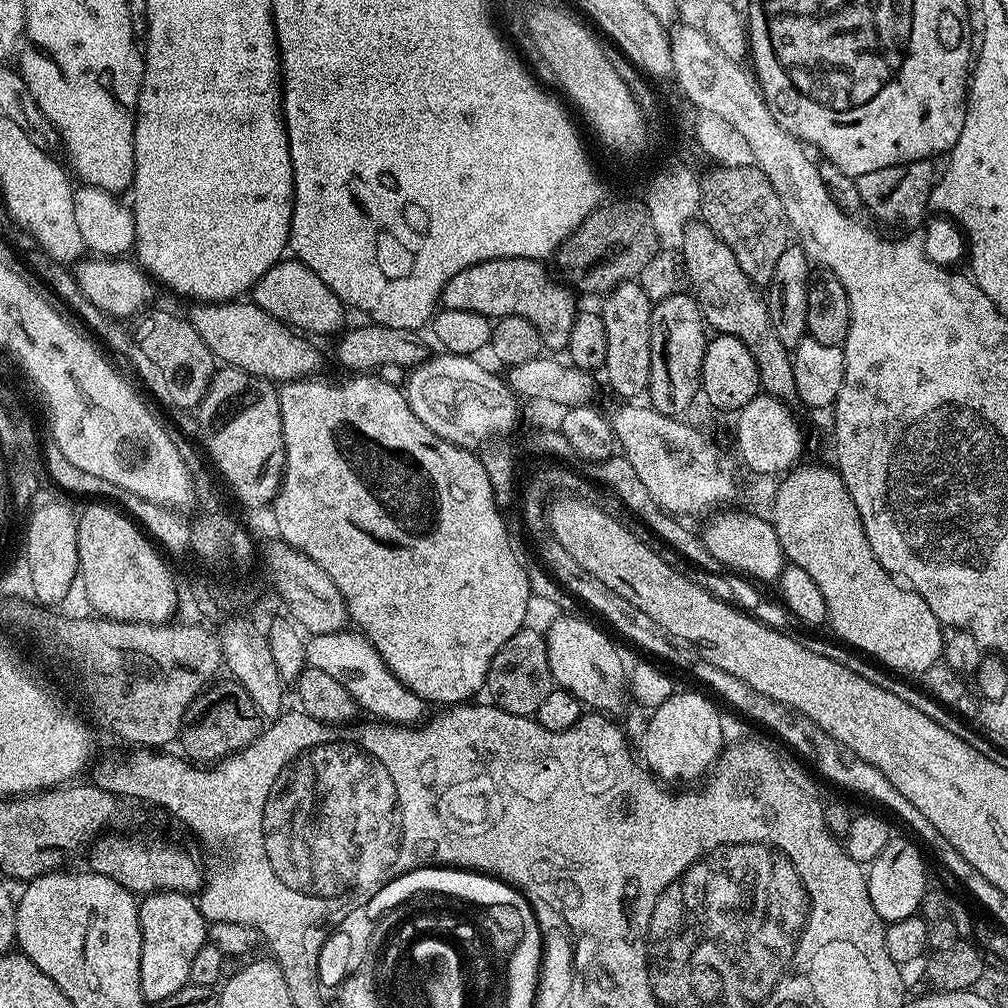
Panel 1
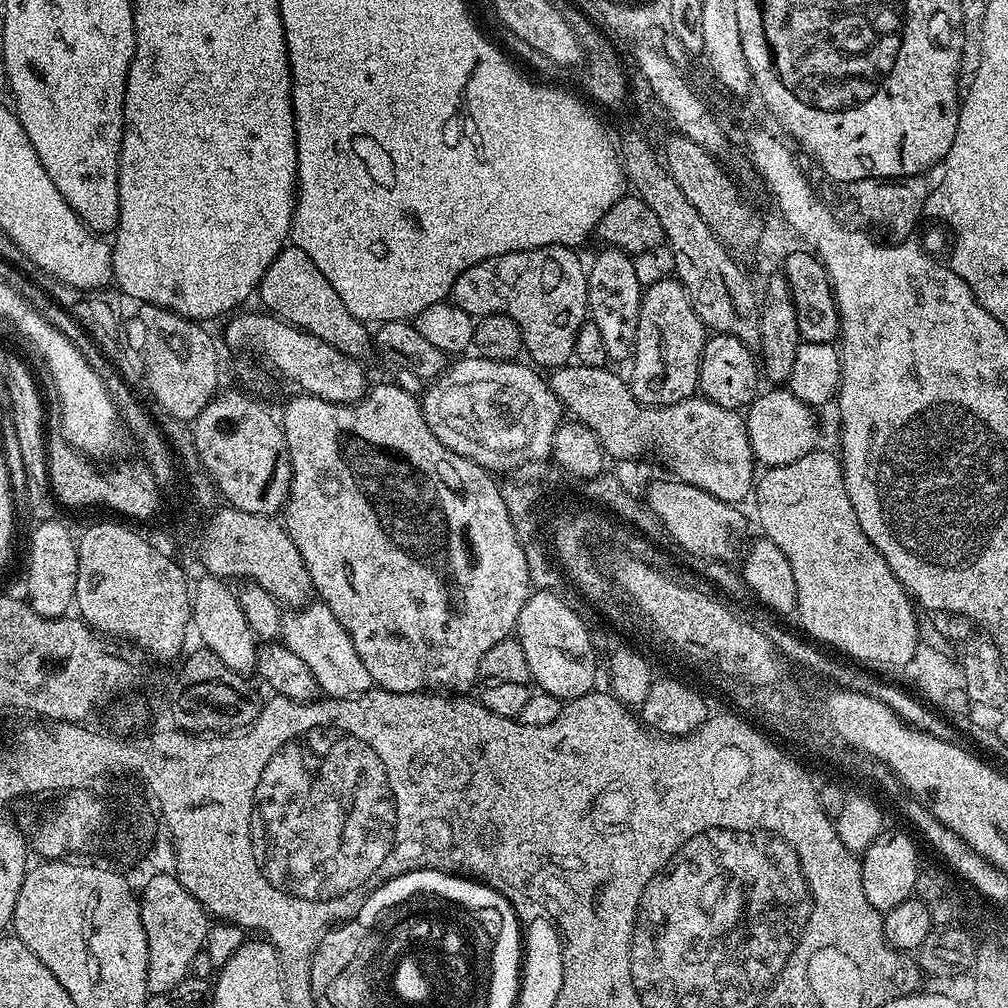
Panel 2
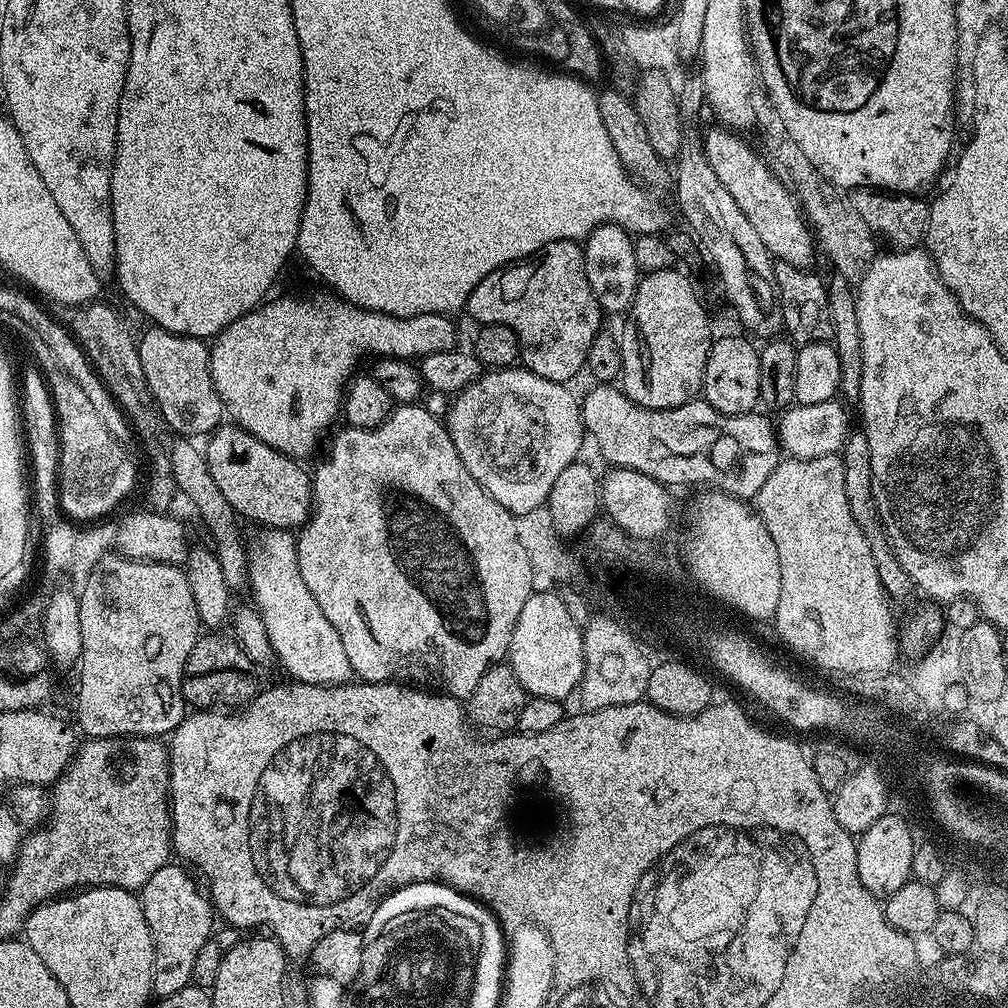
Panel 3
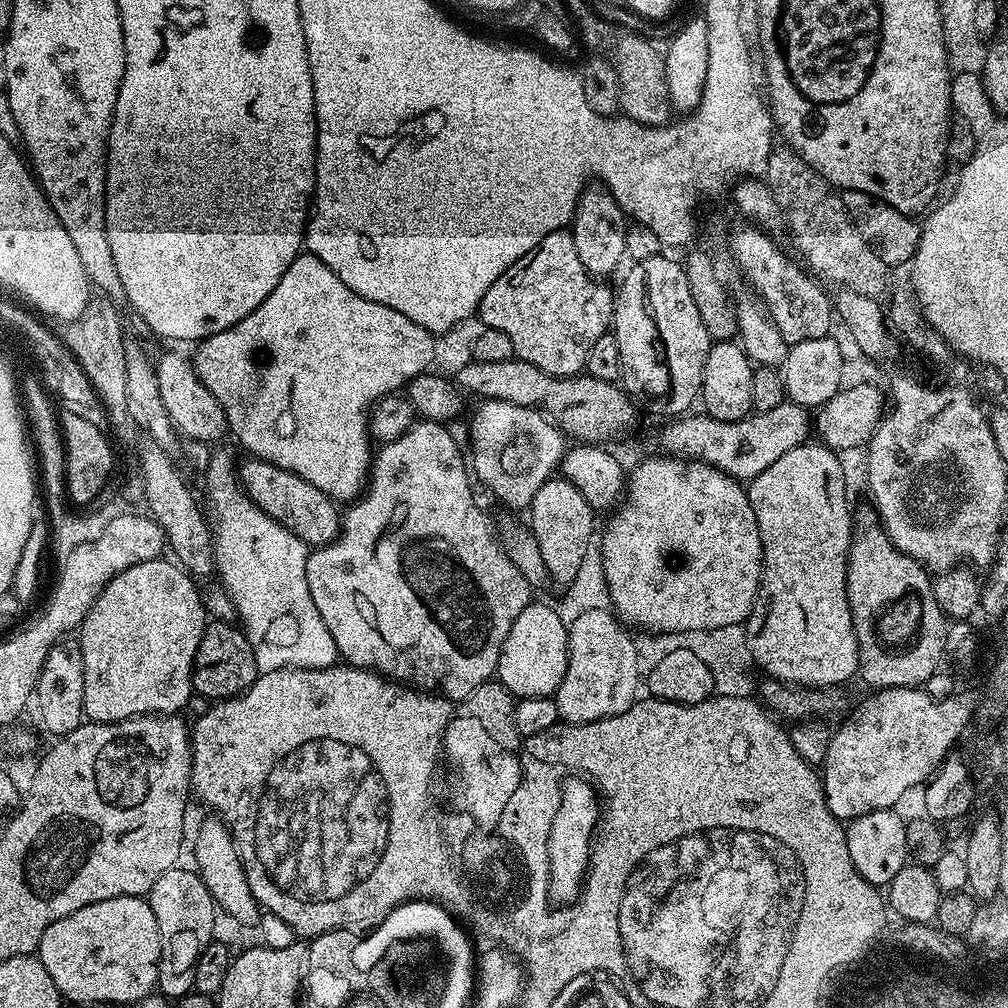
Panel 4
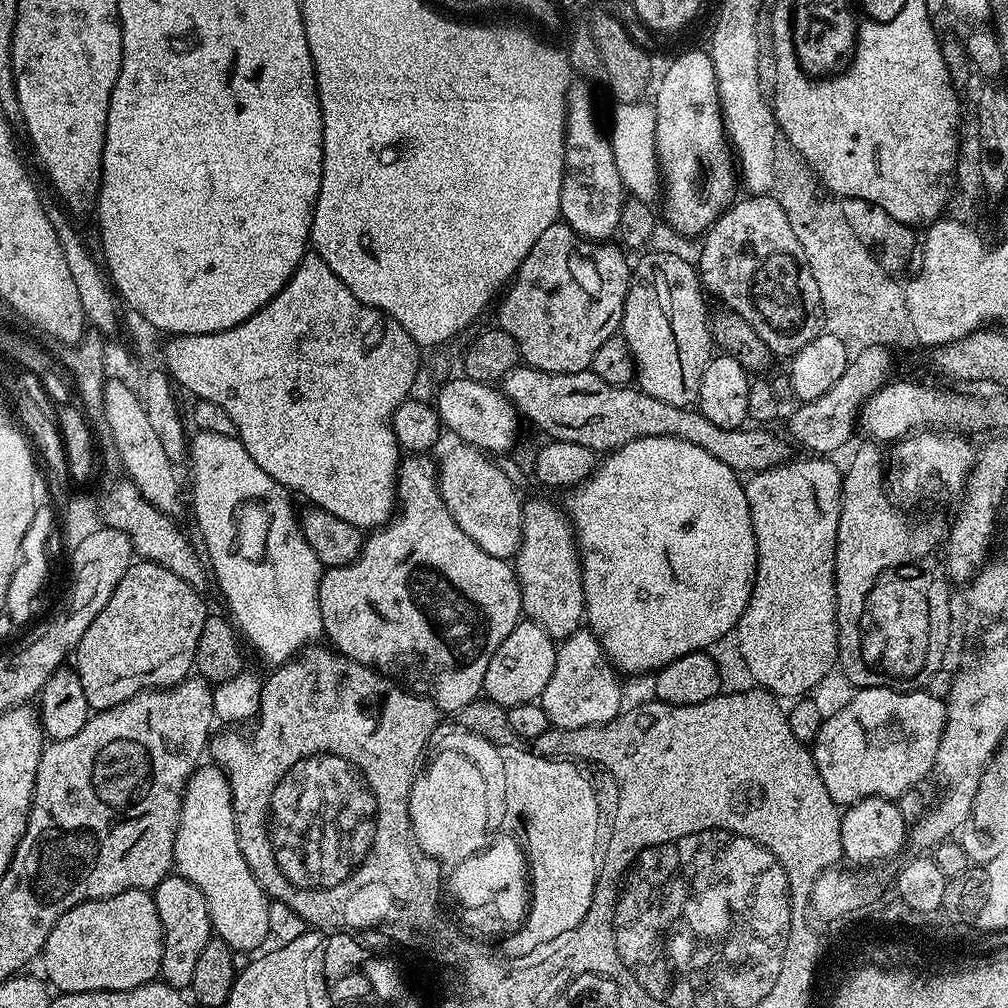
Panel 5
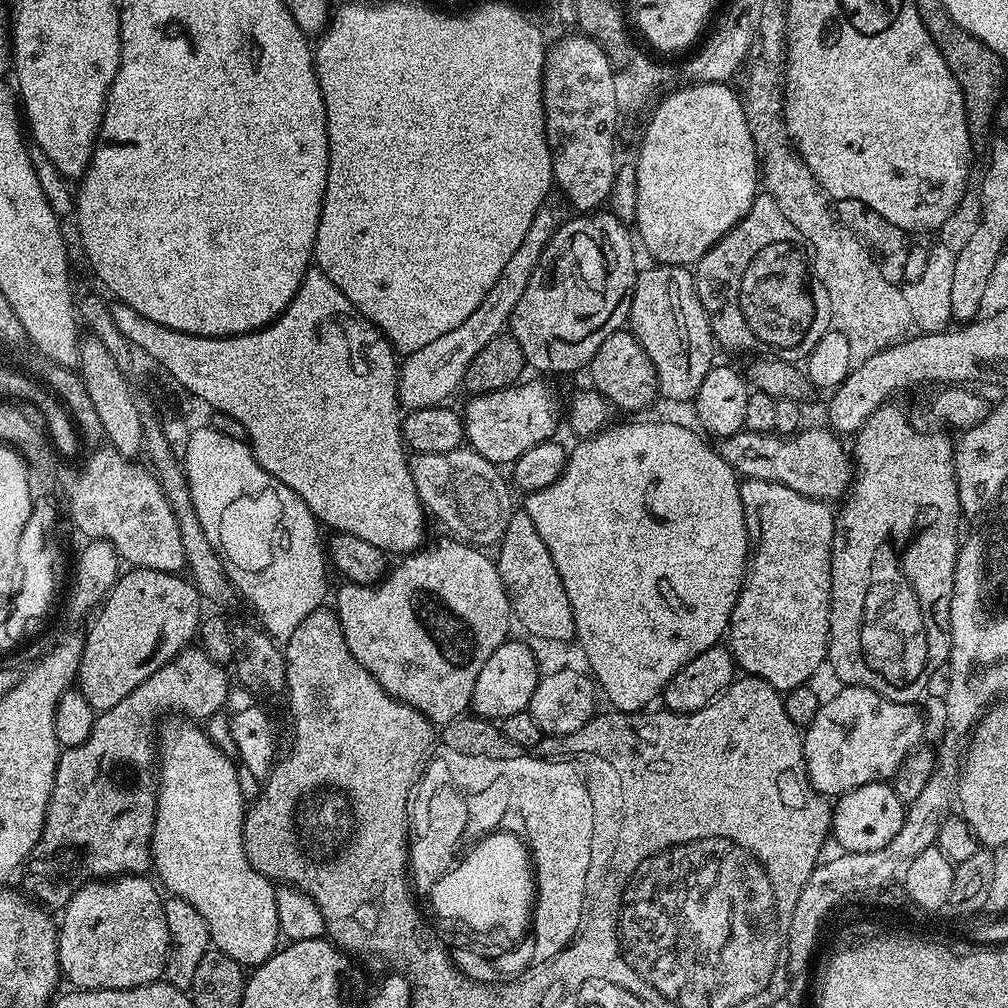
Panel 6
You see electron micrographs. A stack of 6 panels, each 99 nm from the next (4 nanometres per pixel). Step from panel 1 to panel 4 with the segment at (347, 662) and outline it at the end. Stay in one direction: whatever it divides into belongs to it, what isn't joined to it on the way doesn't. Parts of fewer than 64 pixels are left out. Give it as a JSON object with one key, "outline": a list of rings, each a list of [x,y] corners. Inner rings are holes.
{"outline":[[[213,451],[208,457],[206,476],[206,508],[210,513],[210,527],[214,533],[214,568],[218,573],[219,583],[224,585],[230,598],[234,598],[242,631],[254,650],[257,673],[283,668],[331,668],[338,660],[334,638],[330,638],[330,630],[326,630],[326,622],[322,622],[322,614],[318,614],[318,606],[314,606],[314,598],[310,598],[310,586],[306,586],[309,545],[286,530],[286,526],[274,522],[270,514],[257,506],[242,487],[237,461],[232,461],[230,453]]]}

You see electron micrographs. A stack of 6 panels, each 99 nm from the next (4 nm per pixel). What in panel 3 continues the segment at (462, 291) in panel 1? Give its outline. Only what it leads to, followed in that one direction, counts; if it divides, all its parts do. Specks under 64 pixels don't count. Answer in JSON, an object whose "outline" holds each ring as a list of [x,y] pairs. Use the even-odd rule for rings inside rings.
{"outline":[[[575,240],[550,242],[536,255],[510,264],[499,272],[491,272],[489,276],[482,278],[482,282],[478,282],[478,286],[474,286],[466,305],[466,312],[469,312],[480,326],[510,326],[510,330],[516,332],[520,343],[520,360],[523,367],[559,384],[568,384],[579,372],[585,371],[588,351],[592,349],[594,338],[602,330],[600,303],[596,301],[594,290],[590,290],[590,282],[586,278],[584,249]]]}

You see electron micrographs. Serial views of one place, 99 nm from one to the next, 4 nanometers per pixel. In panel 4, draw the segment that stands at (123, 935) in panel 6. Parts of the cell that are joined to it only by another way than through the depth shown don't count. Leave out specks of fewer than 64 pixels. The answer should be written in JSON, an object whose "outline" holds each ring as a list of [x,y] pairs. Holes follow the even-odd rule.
{"outline":[[[119,896],[106,898],[106,902],[94,902],[90,906],[82,906],[82,910],[74,910],[74,914],[66,914],[66,918],[58,918],[46,930],[40,939],[38,958],[42,966],[46,966],[46,974],[54,978],[54,986],[60,991],[65,1001],[73,1000],[76,1004],[124,1004],[131,1006],[134,1002],[145,1000],[153,995],[158,988],[158,966],[160,965],[160,935],[158,934],[158,918],[154,918],[154,910],[149,906],[147,899],[142,896]]]}

